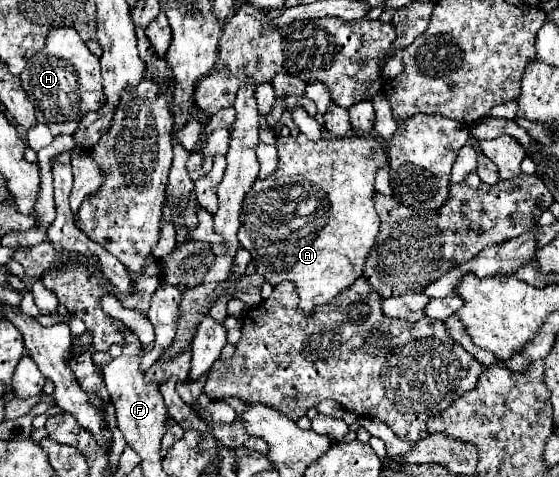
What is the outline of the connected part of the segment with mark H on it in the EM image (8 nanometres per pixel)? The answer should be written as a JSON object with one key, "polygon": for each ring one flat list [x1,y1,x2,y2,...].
{"polygon":[[67,26,51,28,45,48,27,62,21,84,35,106,37,122,47,124,53,136,75,134,79,118,101,108,103,80,99,74,99,58,93,56,79,34]]}

